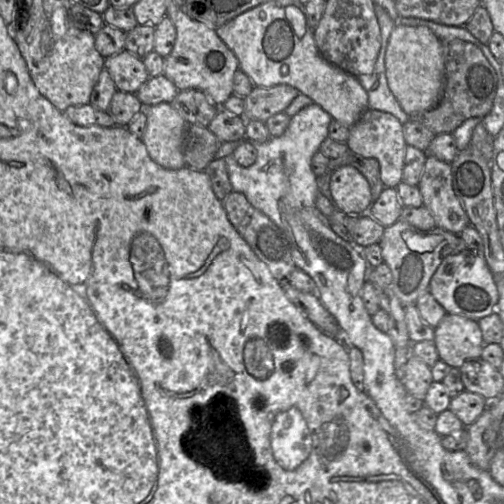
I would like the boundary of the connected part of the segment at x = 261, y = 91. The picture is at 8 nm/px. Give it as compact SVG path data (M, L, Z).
M276 85L270 88L256 87L244 98L245 109L243 117L248 120L266 120L284 110L292 100L298 96L299 91L290 85Z

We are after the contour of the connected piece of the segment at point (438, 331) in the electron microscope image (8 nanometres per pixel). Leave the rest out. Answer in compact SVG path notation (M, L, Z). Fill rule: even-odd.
M450 313L435 327L433 343L439 359L458 369L468 360L481 358L485 345L478 321Z

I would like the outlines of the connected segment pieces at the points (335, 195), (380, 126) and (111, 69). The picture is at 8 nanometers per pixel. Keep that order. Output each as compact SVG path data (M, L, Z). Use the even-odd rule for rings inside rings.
M353 166L338 168L331 176L329 190L338 210L343 213L363 215L371 207L369 183Z
M367 109L350 128L346 141L349 151L364 158L374 158L379 162L380 177L385 188L397 188L403 179L406 141L403 125L390 113Z
M127 50L105 58L104 68L109 72L117 90L122 92L136 94L150 78L143 60Z

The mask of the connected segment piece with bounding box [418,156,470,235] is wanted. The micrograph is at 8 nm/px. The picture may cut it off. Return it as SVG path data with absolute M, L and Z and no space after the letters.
M426 156L418 189L423 206L434 217L437 227L459 235L470 225L469 218L452 187L450 163Z

